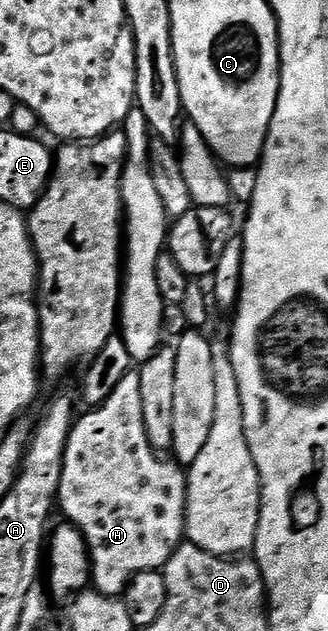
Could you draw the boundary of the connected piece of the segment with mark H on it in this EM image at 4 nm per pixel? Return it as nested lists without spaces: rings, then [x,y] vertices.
[[[138,372],[127,373],[125,379],[121,379],[121,383],[117,383],[117,387],[113,387],[113,395],[109,395],[109,399],[105,399],[105,403],[88,408],[86,412],[84,417],[82,414],[76,420],[69,435],[69,443],[65,447],[57,505],[60,510],[63,508],[63,513],[67,516],[64,518],[79,530],[83,542],[87,545],[87,556],[91,559],[90,580],[93,582],[94,591],[107,597],[122,598],[123,592],[127,590],[127,585],[137,574],[154,569],[162,570],[163,566],[169,563],[173,551],[177,551],[177,547],[184,544],[187,528],[187,474],[184,466],[170,456],[154,449],[146,437],[144,416],[141,411],[141,379]]]

